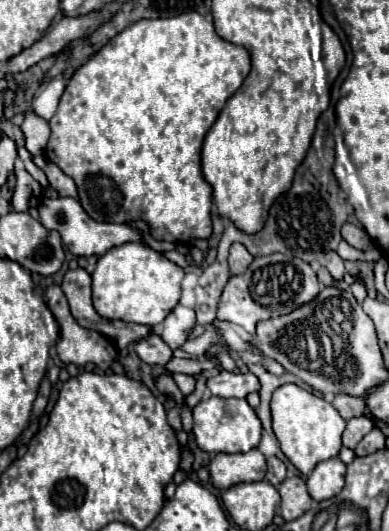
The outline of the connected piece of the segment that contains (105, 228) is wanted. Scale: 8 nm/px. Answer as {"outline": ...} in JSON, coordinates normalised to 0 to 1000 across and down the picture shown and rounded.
{"outline":[[[144,371],[144,375],[118,375],[103,390],[103,420],[123,431],[123,435],[149,435],[159,446],[159,458],[170,461],[170,469],[185,480],[211,480],[211,484],[231,484],[231,480],[267,480],[272,473],[283,473],[288,465],[303,465],[314,458],[329,454],[365,454],[360,435],[339,424],[298,424],[298,420],[252,420],[242,412],[231,412],[221,405],[221,397],[211,394],[211,386],[201,382],[201,375],[185,371]]]}

